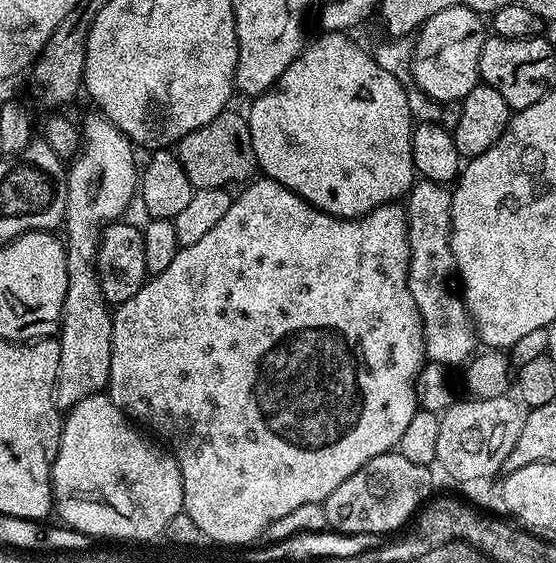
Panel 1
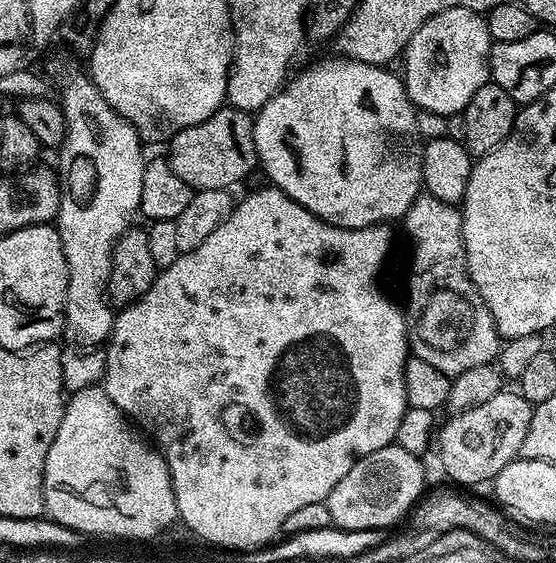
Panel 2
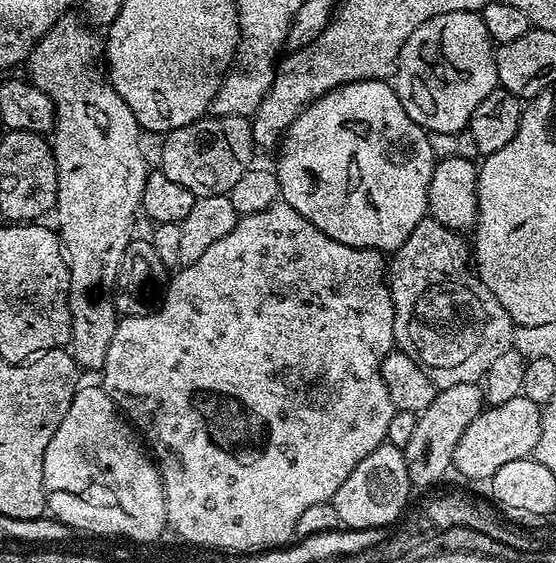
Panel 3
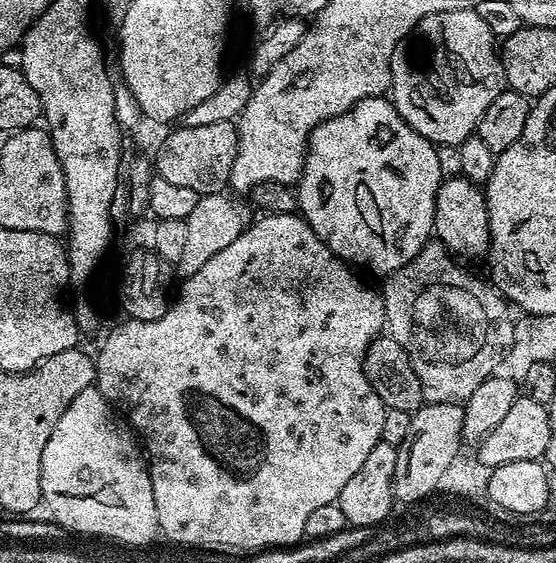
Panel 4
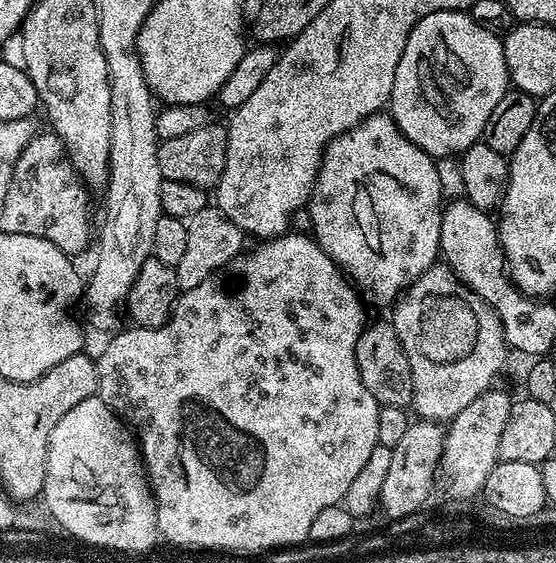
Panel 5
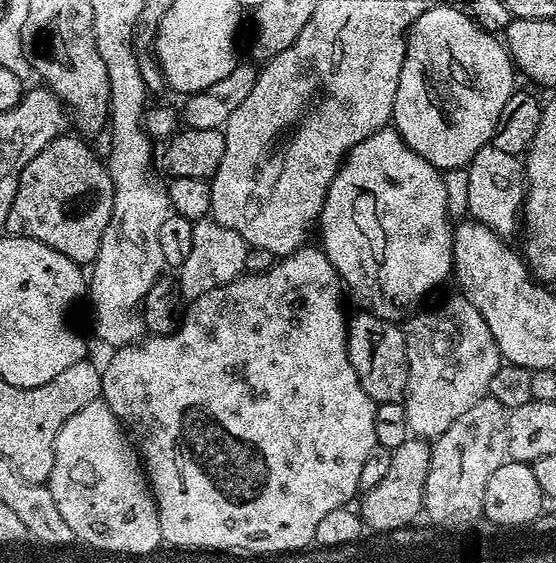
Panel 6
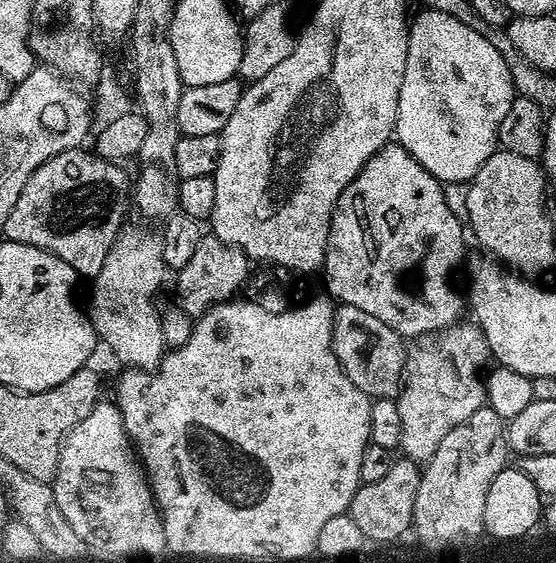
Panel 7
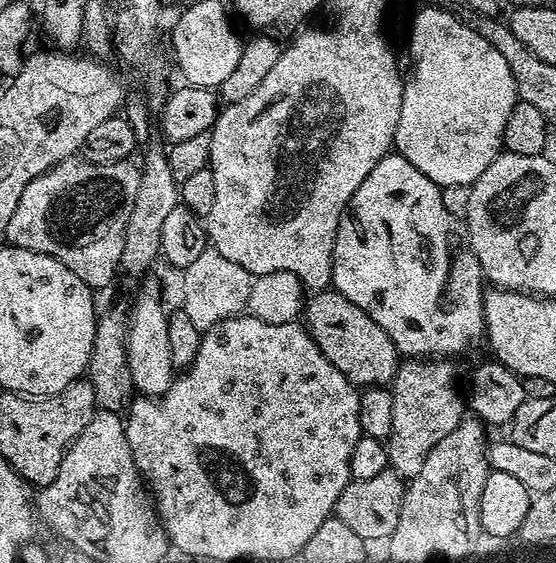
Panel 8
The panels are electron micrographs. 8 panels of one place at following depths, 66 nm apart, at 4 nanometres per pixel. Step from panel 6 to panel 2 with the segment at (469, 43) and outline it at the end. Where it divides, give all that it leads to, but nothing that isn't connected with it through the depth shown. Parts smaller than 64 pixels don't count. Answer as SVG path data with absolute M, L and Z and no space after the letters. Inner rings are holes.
M468 8L442 10L425 20L402 53L402 79L413 105L421 113L433 112L440 118L463 113L474 94L489 83L488 55L493 43L487 19Z

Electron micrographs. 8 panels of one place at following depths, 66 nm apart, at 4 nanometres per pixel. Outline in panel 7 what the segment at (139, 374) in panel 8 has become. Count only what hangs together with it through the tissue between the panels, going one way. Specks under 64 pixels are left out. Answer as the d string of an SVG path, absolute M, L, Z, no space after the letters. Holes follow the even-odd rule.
M124 226L116 236L102 270L91 281L92 308L87 309L97 337L128 368L154 370L164 358L161 309L152 299L164 284L164 259L159 235L148 228Z

